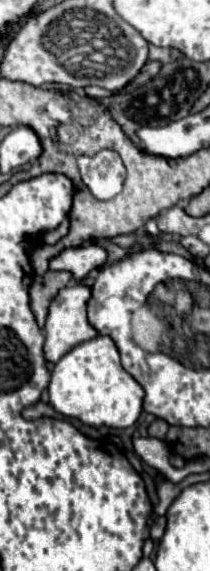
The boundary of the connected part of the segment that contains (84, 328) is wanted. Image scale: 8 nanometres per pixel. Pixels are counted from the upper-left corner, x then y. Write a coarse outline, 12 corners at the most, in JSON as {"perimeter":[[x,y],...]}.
{"perimeter":[[67,285],[49,307],[45,359],[57,363],[97,337],[87,285]]}

